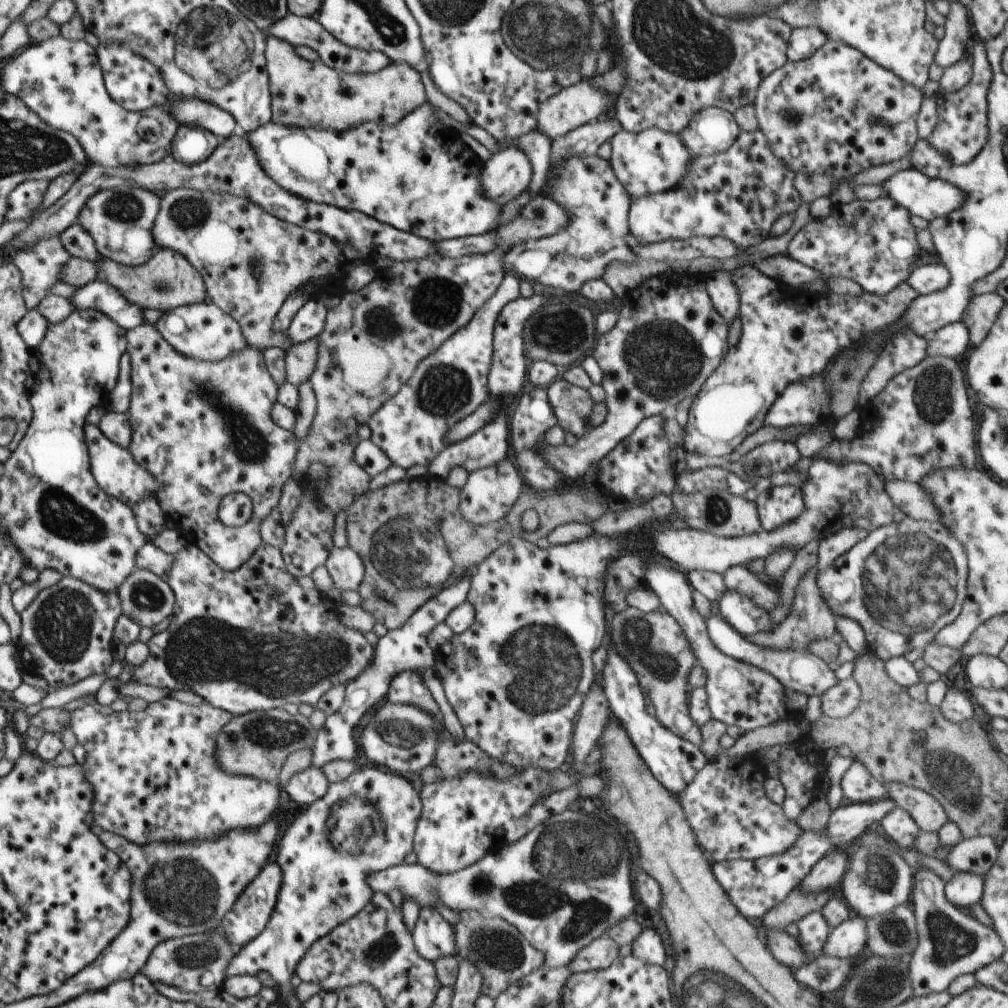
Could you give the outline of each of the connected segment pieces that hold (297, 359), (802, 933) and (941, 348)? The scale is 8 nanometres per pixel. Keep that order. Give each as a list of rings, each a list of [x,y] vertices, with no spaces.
[[[318,337],[290,346],[285,354],[286,381],[297,387],[310,381],[317,365],[318,349]]]
[[[820,911],[803,916],[798,922],[796,940],[800,948],[808,955],[820,954],[831,928]]]
[[[958,322],[942,327],[928,339],[928,357],[958,358],[966,352],[966,348],[972,345],[966,325]]]

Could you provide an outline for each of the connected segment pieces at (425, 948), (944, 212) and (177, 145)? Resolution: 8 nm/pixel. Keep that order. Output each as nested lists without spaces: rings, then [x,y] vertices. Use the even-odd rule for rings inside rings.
[[[422,907],[411,933],[417,953],[421,954],[423,959],[434,962],[437,958],[455,955],[453,926],[440,914],[437,907]]]
[[[914,167],[893,172],[893,175],[881,187],[884,187],[887,192],[886,196],[894,204],[903,206],[906,210],[909,210],[911,215],[920,216],[920,218],[924,218],[928,222],[938,217],[946,218],[952,211],[962,208],[967,199],[967,194],[962,189],[954,186],[954,184],[925,176]]]
[[[197,124],[180,125],[170,156],[184,164],[206,160],[220,144],[220,138]]]

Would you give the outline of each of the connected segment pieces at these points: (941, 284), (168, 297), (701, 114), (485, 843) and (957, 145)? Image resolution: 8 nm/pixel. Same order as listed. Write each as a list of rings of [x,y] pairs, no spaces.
[[[930,263],[914,268],[907,283],[918,295],[930,295],[944,290],[950,284],[950,271],[942,264]]]
[[[160,248],[148,263],[137,267],[129,267],[110,259],[100,258],[97,280],[113,286],[124,298],[141,309],[160,309],[161,312],[166,312],[176,307],[207,300],[205,282],[198,269],[171,248]]]
[[[710,107],[698,111],[688,126],[677,135],[691,157],[724,152],[734,144],[740,127],[735,116],[723,108]]]
[[[525,767],[522,772],[510,777],[504,783],[494,777],[481,777],[476,773],[466,773],[453,779],[443,777],[443,782],[424,784],[419,794],[423,807],[413,842],[417,862],[439,875],[455,873],[474,864],[485,854],[496,850],[496,842],[500,842],[500,838],[505,844],[516,842],[530,829],[526,818],[528,809],[539,798],[554,792],[549,784],[549,770],[534,767]]]
[[[976,40],[976,44],[970,44],[974,50],[973,75],[970,82],[964,88],[950,94],[938,92],[935,96],[937,102],[938,122],[927,138],[931,147],[937,148],[951,162],[963,165],[970,162],[984,148],[988,138],[987,127],[987,92],[991,85],[993,70],[987,57],[985,42]]]

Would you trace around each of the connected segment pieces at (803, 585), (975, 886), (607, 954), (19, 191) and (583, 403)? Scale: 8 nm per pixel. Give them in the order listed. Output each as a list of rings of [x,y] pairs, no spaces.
[[[816,568],[811,569],[800,580],[796,588],[791,611],[786,619],[770,630],[751,634],[746,638],[761,647],[793,650],[796,652],[808,650],[811,642],[833,639],[834,633],[838,632],[835,626],[835,616],[833,612],[830,612],[826,601],[822,600],[821,592],[818,592],[817,572]]]
[[[957,872],[956,876],[945,883],[945,897],[959,909],[965,911],[972,904],[981,902],[984,878],[972,873]]]
[[[604,934],[578,951],[568,970],[583,973],[608,968],[619,957],[618,950],[619,946],[610,935]]]
[[[48,179],[29,180],[21,183],[9,196],[5,222],[30,218],[42,206],[42,196],[44,196],[49,183]]]
[[[559,377],[547,389],[547,395],[560,428],[574,436],[586,436],[591,428],[592,407],[596,404],[589,389]]]

